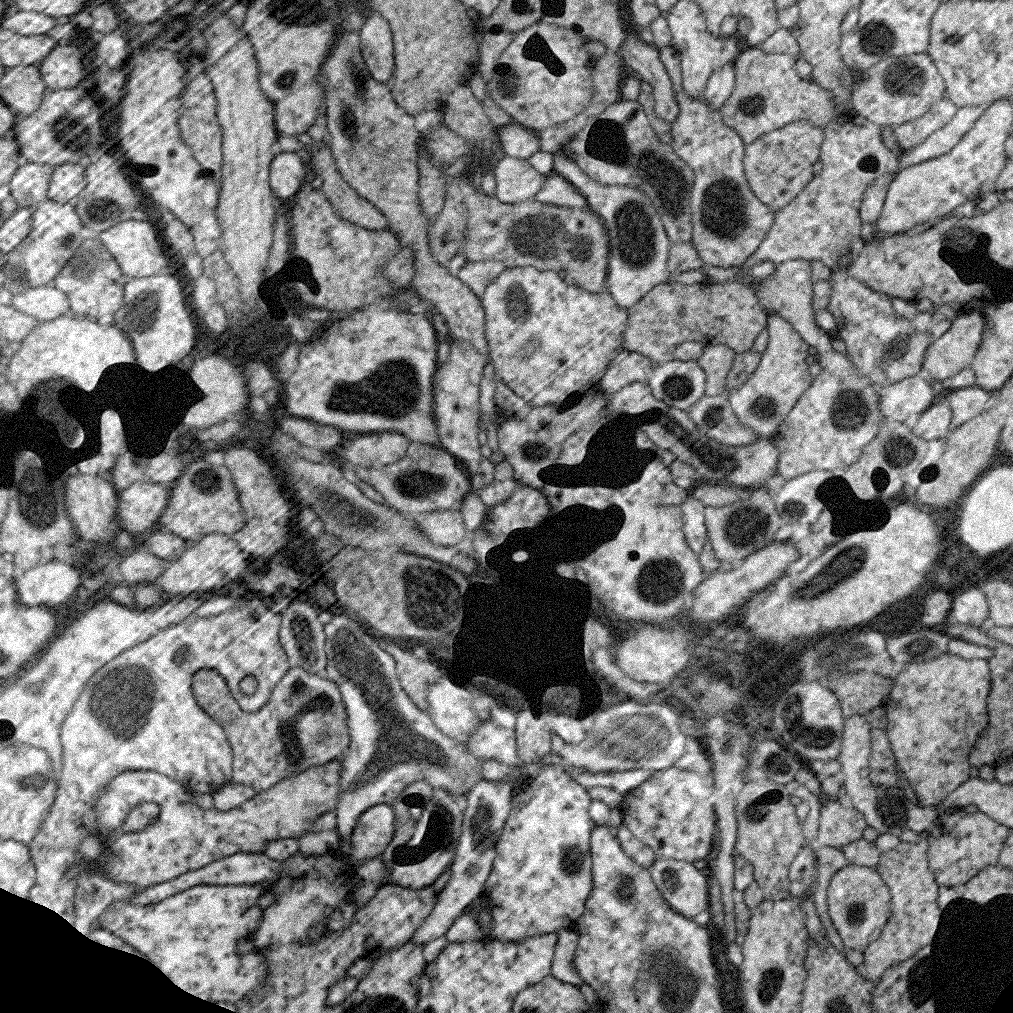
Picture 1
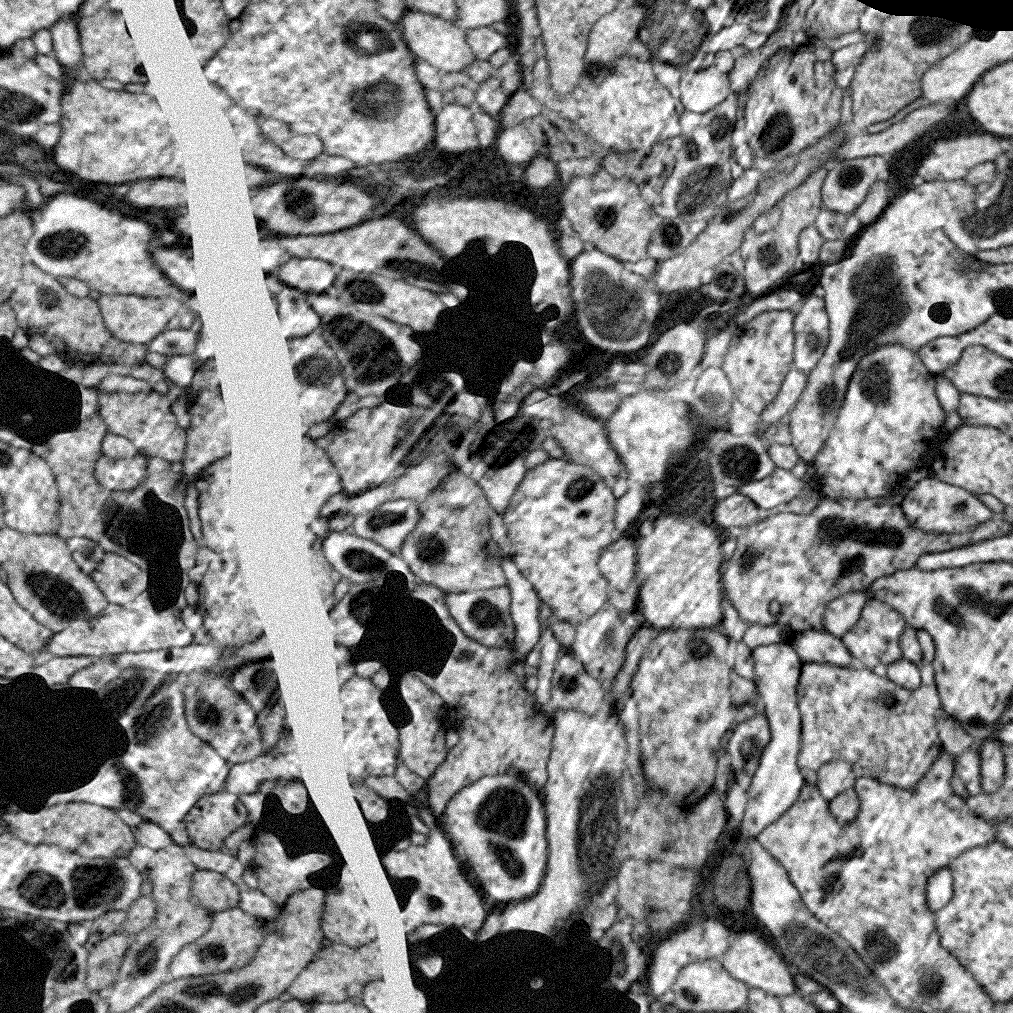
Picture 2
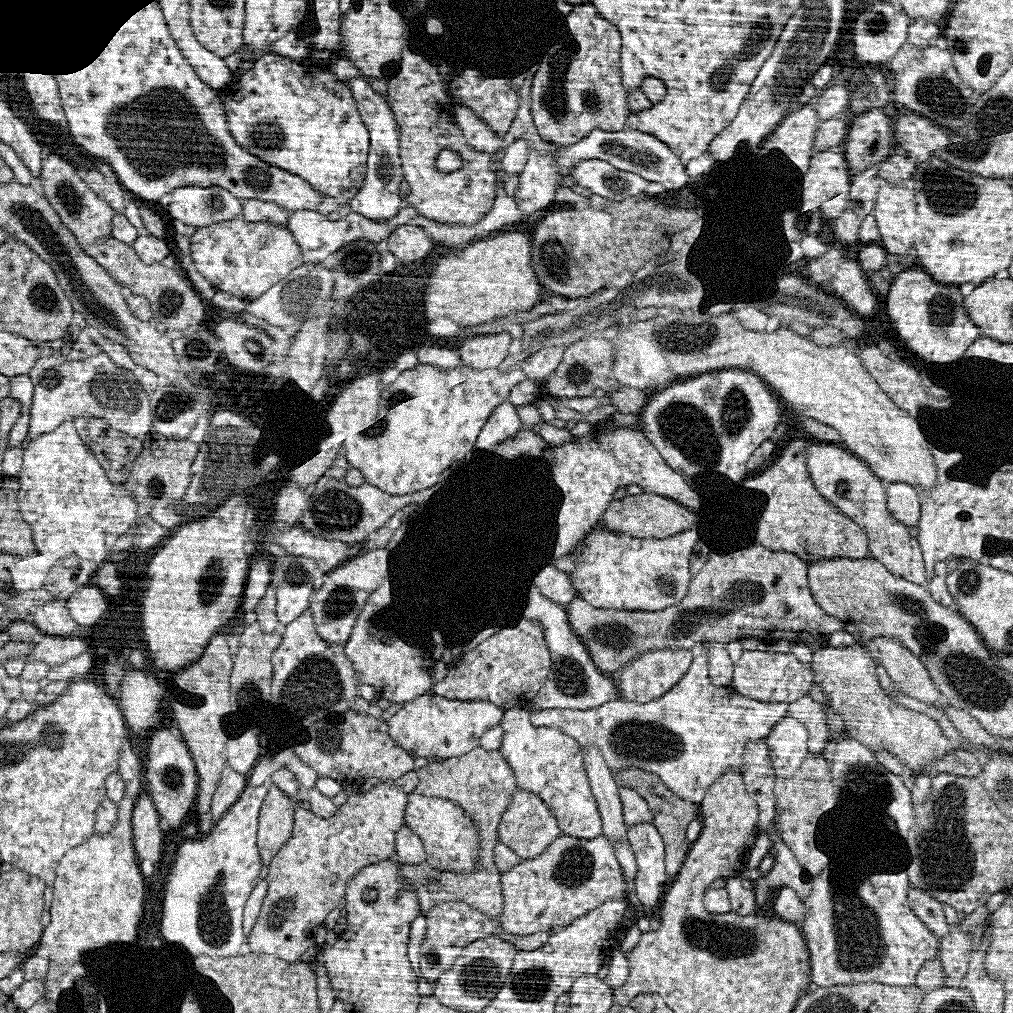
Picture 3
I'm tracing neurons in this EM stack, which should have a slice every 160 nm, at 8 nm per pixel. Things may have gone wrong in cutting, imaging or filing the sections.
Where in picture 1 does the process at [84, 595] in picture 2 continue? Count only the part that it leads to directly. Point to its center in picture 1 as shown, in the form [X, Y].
[768, 93]

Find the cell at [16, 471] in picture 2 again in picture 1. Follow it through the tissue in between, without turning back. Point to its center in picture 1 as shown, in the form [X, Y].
[908, 136]

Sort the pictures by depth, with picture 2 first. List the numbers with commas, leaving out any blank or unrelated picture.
2, 3, 1

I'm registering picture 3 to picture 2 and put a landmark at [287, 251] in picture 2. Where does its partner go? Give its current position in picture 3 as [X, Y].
[217, 776]

